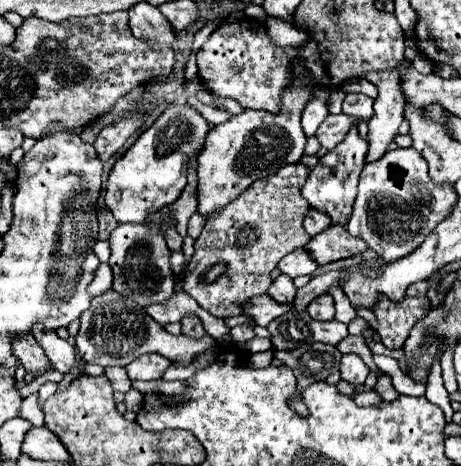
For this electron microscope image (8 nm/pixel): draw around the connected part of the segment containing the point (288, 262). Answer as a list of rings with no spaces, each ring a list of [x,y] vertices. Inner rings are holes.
[[[300,248],[300,250],[284,256],[280,260],[278,268],[280,268],[282,274],[288,274],[290,278],[296,278],[296,276],[302,276],[302,274],[314,274],[318,264],[312,262],[310,254],[304,254],[304,248]]]

